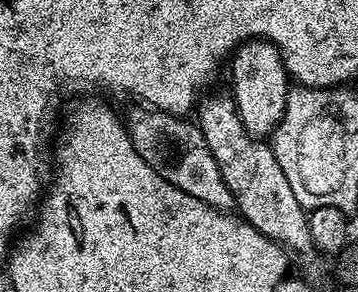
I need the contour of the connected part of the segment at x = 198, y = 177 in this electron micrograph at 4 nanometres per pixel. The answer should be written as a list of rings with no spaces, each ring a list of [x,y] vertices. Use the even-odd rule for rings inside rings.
[[[134,104],[124,114],[124,120],[134,150],[170,182],[170,186],[178,186],[178,190],[190,194],[190,198],[198,198],[220,212],[231,213],[236,208],[234,194],[230,194],[230,186],[226,186],[222,170],[218,170],[218,162],[214,162],[214,154],[210,154],[206,138],[202,138],[199,123],[192,121],[191,124],[188,118],[170,115],[144,104]]]

